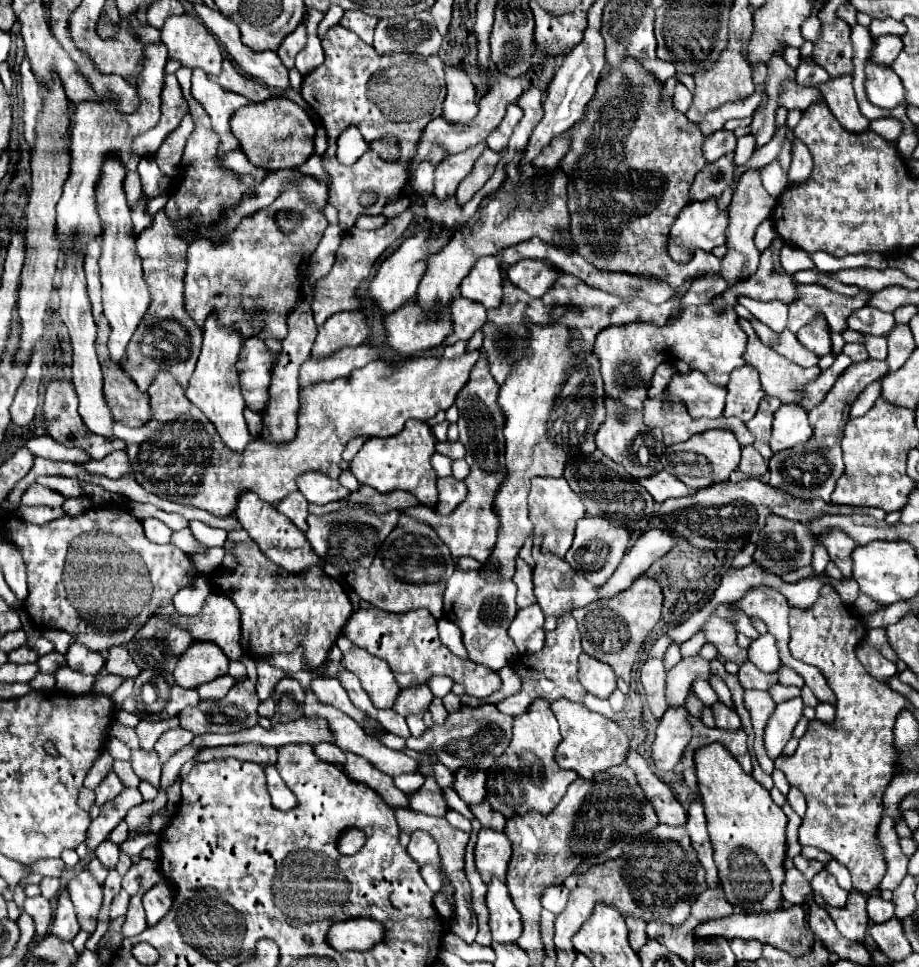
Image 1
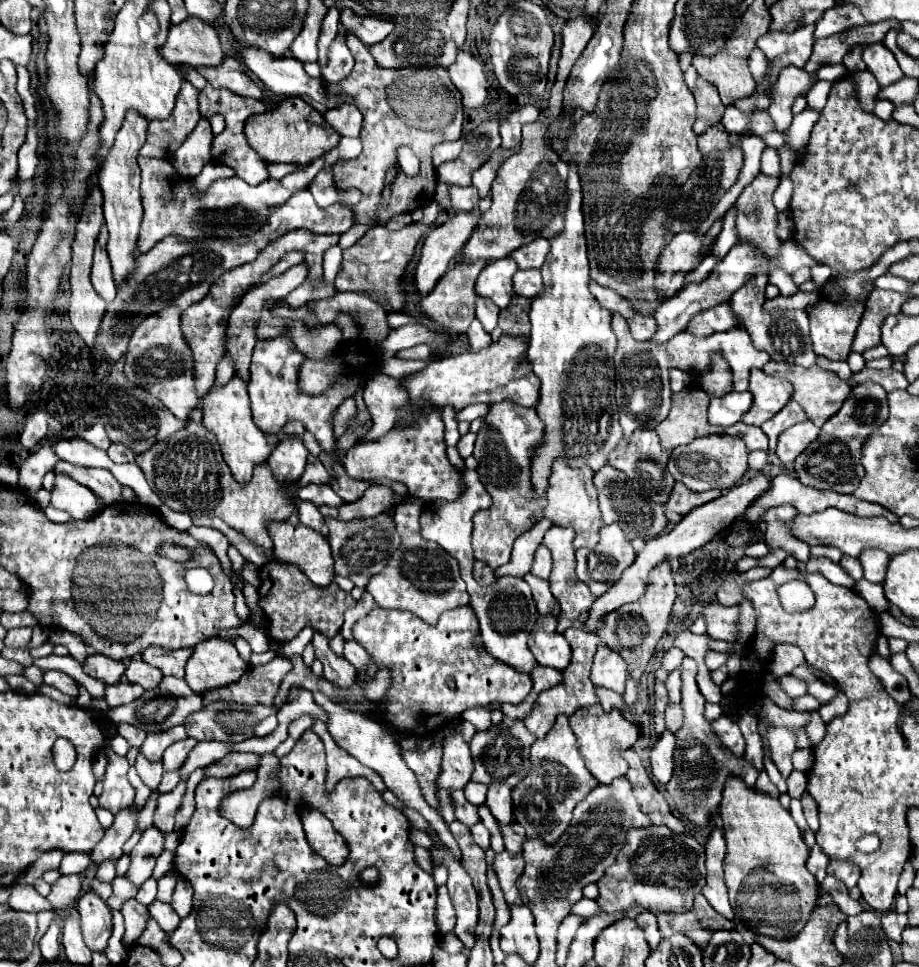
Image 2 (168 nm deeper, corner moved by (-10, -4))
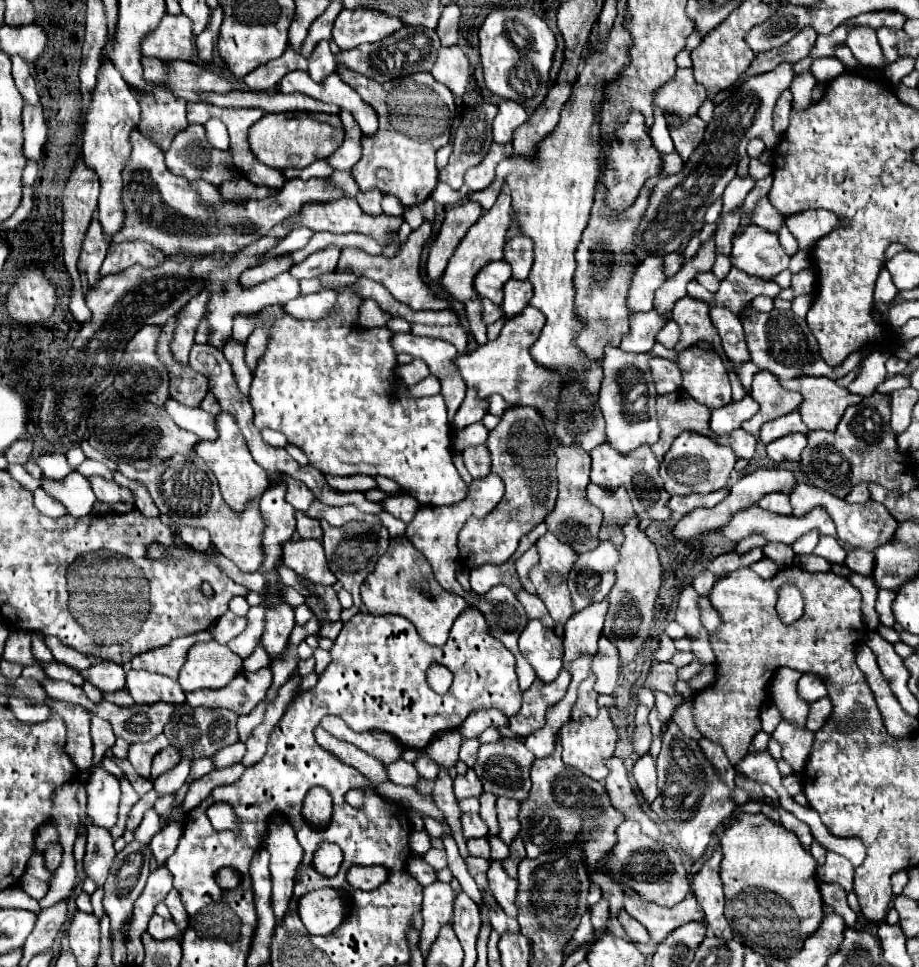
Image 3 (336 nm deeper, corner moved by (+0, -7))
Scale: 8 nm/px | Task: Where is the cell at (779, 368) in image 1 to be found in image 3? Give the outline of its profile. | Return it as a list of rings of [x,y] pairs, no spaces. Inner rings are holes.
[[[798,377],[780,381],[780,385],[802,393],[804,403],[800,405],[800,415],[810,431],[834,431],[844,411],[864,399],[860,395],[852,395],[848,389],[838,387],[836,381],[826,377]]]

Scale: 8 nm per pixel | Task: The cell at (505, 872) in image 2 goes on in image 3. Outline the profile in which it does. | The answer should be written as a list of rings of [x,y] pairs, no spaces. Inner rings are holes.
[[[490,861],[488,881],[490,881],[490,891],[496,897],[498,905],[504,909],[504,913],[508,917],[516,917],[516,913],[518,913],[518,909],[516,909],[518,883],[506,875],[500,861]]]

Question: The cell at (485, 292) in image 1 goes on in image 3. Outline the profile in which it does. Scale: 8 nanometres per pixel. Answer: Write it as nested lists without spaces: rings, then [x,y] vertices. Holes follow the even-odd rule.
[[[492,261],[474,279],[474,289],[480,297],[488,297],[496,305],[502,303],[502,287],[512,277],[512,267],[506,261]]]

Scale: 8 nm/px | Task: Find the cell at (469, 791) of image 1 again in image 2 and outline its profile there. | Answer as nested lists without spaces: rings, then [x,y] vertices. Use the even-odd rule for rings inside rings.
[[[494,782],[488,786],[488,798],[486,798],[486,806],[490,808],[492,816],[500,822],[500,824],[508,824],[512,822],[512,798],[510,798],[510,786]]]

